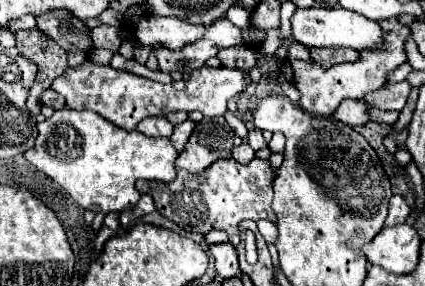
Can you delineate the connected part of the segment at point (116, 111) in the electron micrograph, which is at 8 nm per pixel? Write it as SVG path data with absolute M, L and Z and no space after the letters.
M85 60L75 68L67 68L53 82L51 88L65 96L67 108L93 110L125 130L135 130L137 124L149 116L165 116L169 112L179 112L179 110L183 112L201 110L203 116L223 116L227 112L227 102L233 96L237 96L243 88L247 88L247 84L249 84L249 74L241 70L231 70L223 66L219 68L203 66L189 76L185 90L175 90L171 84L161 84L137 74L113 70L111 66Z

